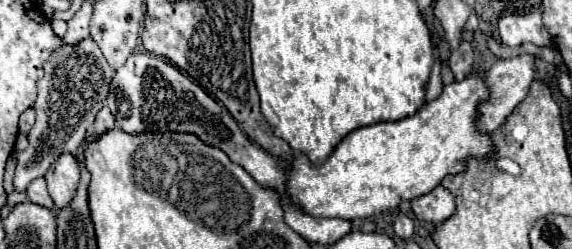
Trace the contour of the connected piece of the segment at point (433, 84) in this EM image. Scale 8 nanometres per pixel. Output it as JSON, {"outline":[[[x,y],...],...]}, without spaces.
{"outline":[[[434,49],[434,55],[436,55],[436,63],[432,67],[432,75],[430,75],[430,81],[428,81],[428,87],[426,87],[426,103],[434,101],[436,97],[440,97],[442,93],[442,81],[440,81],[440,59],[438,59],[438,51]]]}

